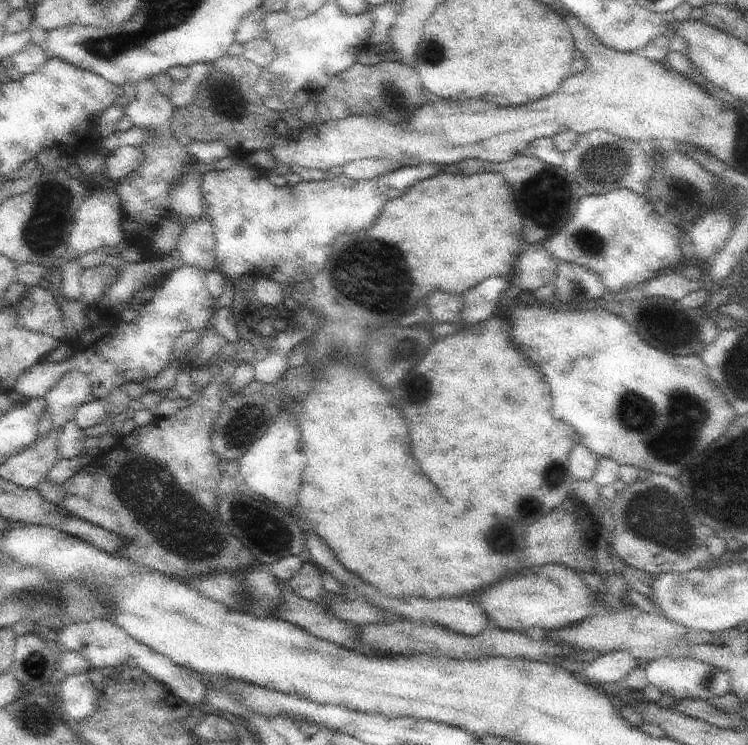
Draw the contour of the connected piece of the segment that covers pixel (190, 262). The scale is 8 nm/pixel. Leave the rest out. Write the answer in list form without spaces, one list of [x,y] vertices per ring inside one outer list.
[[[206,208],[202,218],[188,224],[178,240],[176,250],[180,254],[180,261],[187,266],[198,266],[206,273],[217,267],[215,248],[216,236],[212,227],[210,210]]]

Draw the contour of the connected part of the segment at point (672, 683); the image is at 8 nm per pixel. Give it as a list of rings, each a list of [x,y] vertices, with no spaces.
[[[664,656],[643,665],[646,678],[650,685],[654,685],[660,692],[666,693],[678,700],[710,700],[712,696],[724,696],[731,692],[732,682],[726,670],[720,670],[712,664],[690,658],[673,658]]]

